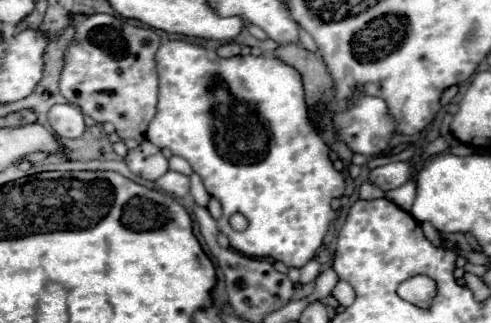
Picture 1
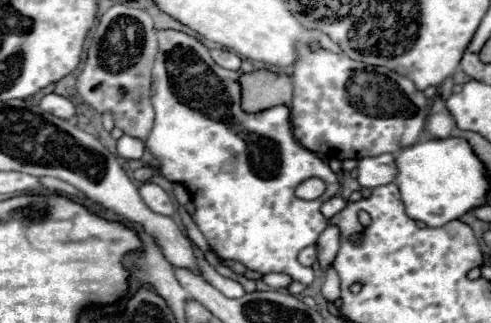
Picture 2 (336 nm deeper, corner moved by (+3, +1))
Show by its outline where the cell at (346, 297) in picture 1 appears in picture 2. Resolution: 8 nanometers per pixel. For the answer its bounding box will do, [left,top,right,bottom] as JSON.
[323,268,339,302]

